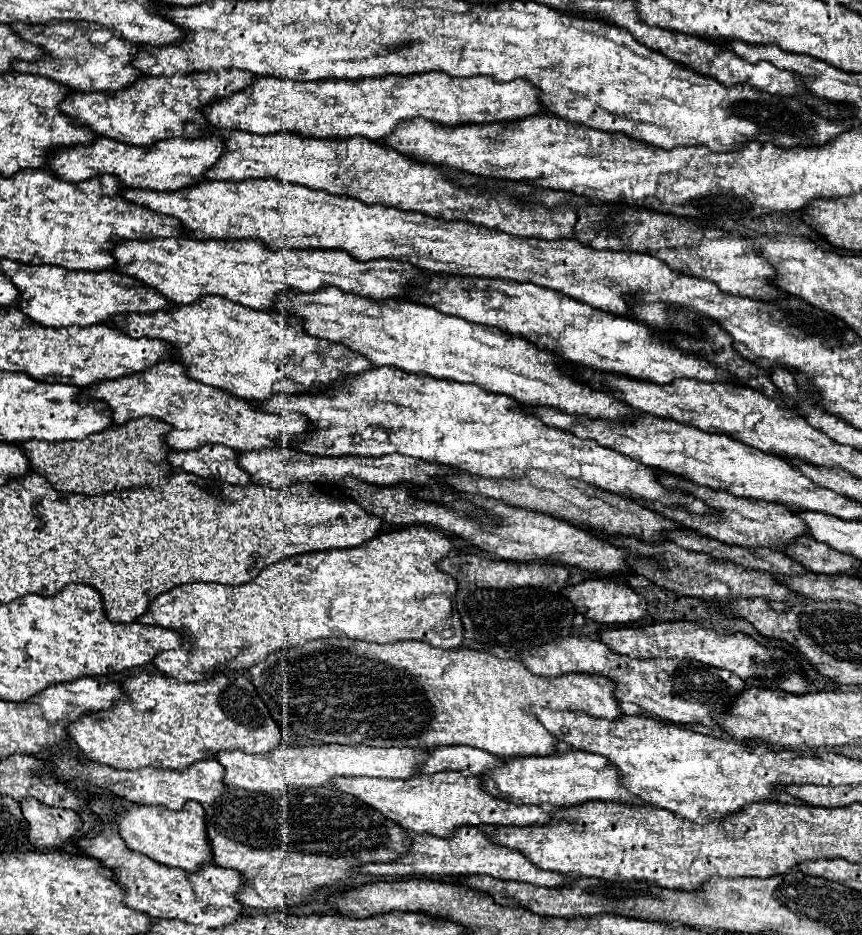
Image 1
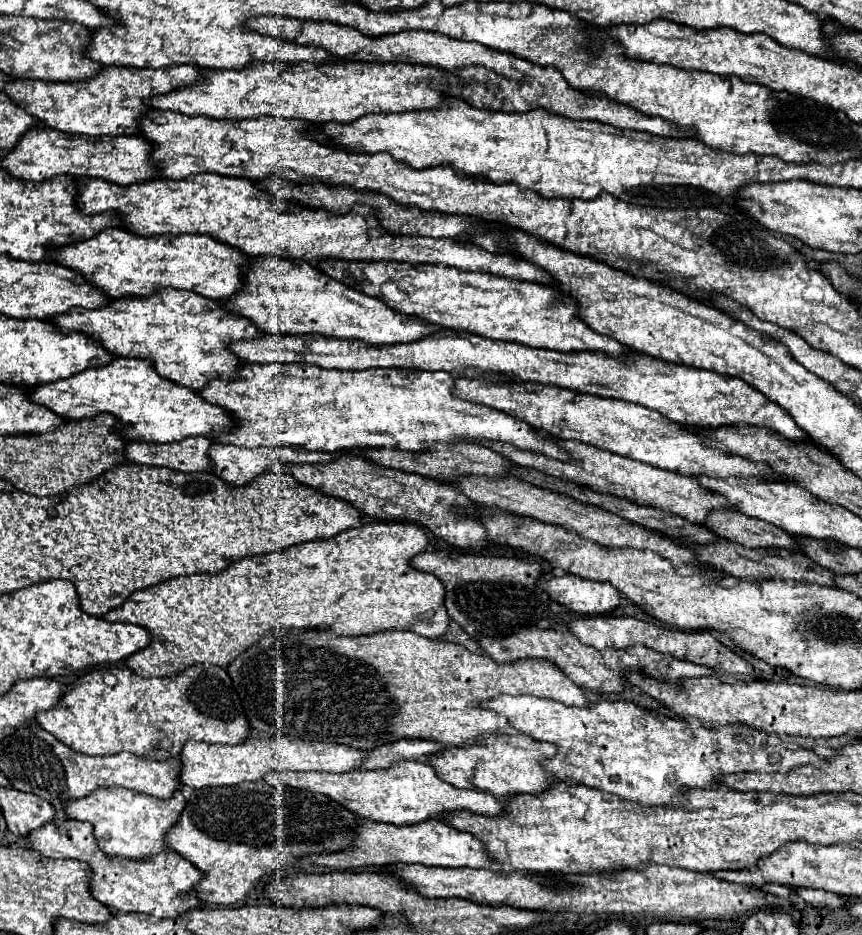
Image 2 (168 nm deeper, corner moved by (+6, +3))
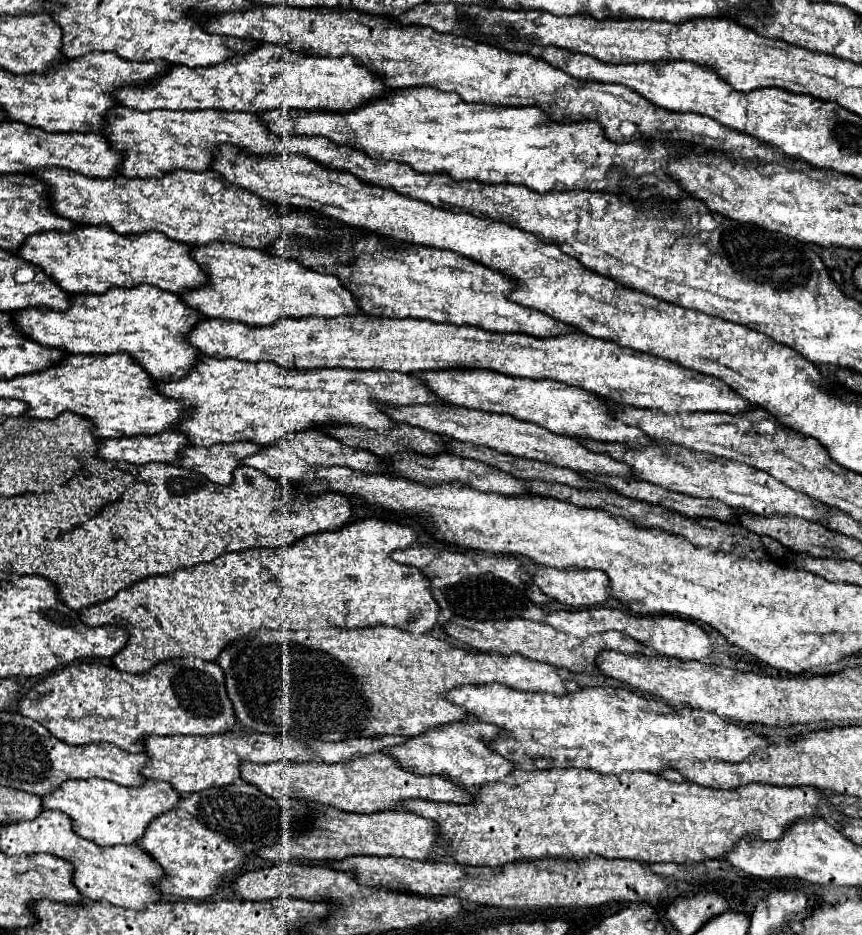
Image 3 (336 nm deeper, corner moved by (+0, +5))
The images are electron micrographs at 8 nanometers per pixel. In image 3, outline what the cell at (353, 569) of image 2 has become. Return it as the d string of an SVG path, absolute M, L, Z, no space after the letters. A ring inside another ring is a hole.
M369 517L369 519L357 519L357 521L349 521L345 527L341 527L339 531L323 531L323 533L313 533L305 539L295 541L291 547L281 547L281 549L251 549L251 551L237 551L237 553L225 553L209 563L201 563L189 569L179 569L171 575L153 575L147 577L143 581L133 583L129 589L119 591L113 599L101 603L101 605L93 605L81 611L81 621L85 625L91 627L99 627L99 625L119 625L129 633L129 641L125 645L125 649L121 649L115 657L113 657L113 665L121 671L127 673L145 673L151 667L155 667L159 661L167 661L167 659L175 659L175 657L195 657L195 659L203 659L203 661L215 661L221 651L235 639L239 639L245 633L251 633L253 629L259 627L267 627L267 629L291 629L291 631L299 631L299 629L319 629L319 627L353 627L353 629L361 629L361 627L375 627L375 625L389 625L389 627L399 627L403 631L411 631L411 633L429 633L433 629L433 625L437 623L439 617L439 605L437 601L433 601L433 593L429 589L429 579L415 567L409 565L401 565L395 563L391 559L391 553L395 549L407 549L413 541L417 539L417 531L411 529L409 525L397 523L397 521L387 521L387 519L377 519L377 517Z

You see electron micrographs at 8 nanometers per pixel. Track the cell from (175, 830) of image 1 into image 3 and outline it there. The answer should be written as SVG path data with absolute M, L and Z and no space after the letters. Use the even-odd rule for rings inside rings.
M85 779L85 781L67 781L55 793L43 797L45 809L57 809L67 813L73 819L73 829L101 845L137 845L145 835L149 823L161 813L173 809L179 803L179 793L167 781L149 781L143 787L123 787L105 779Z

